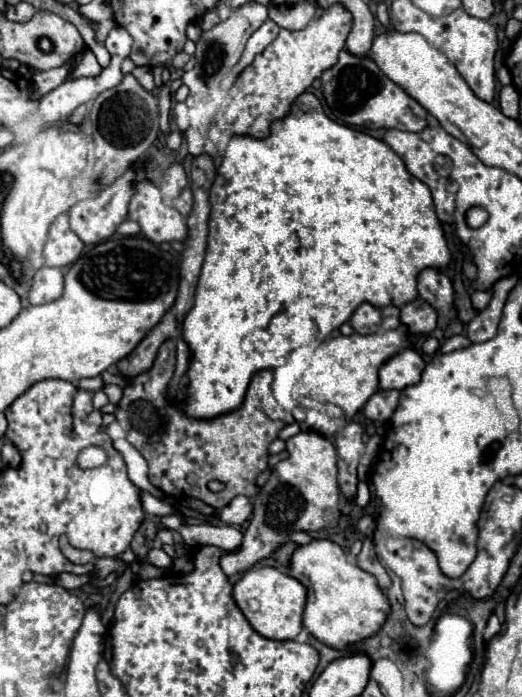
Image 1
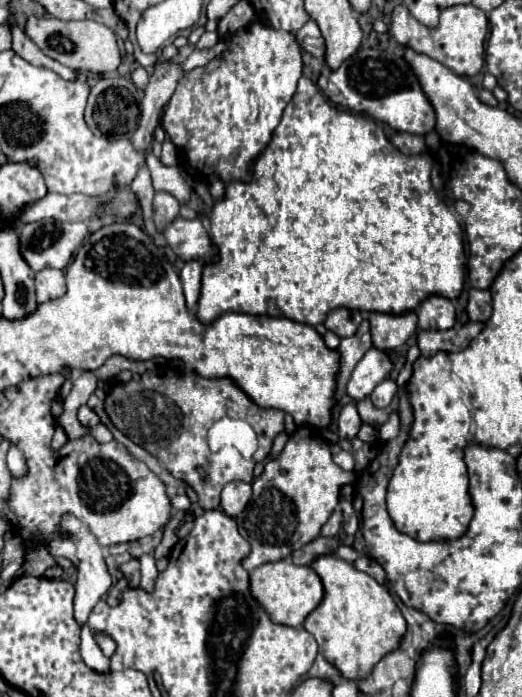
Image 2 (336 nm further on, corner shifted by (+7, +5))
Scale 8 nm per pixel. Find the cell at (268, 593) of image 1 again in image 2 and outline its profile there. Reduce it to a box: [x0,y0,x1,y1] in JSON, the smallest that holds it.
[250,560,324,626]

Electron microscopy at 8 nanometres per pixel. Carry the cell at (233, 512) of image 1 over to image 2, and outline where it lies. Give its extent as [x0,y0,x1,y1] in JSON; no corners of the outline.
[222,482,252,516]

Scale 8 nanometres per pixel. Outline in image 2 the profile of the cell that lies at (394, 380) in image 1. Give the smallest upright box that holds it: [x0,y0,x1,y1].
[346,348,393,400]

